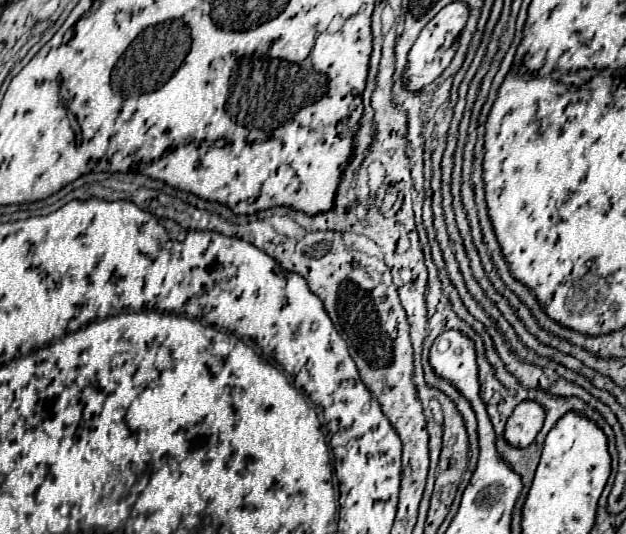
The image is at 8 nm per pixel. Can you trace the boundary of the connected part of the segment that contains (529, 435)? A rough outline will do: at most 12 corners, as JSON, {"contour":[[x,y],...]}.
{"contour":[[521,401],[505,425],[505,439],[527,447],[541,431],[541,403]]}

